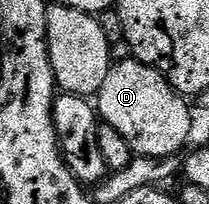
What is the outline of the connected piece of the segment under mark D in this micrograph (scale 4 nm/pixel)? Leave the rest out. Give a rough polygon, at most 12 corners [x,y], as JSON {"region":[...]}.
{"region":[[113,61],[94,105],[133,155],[179,155],[189,99],[153,66]]}

